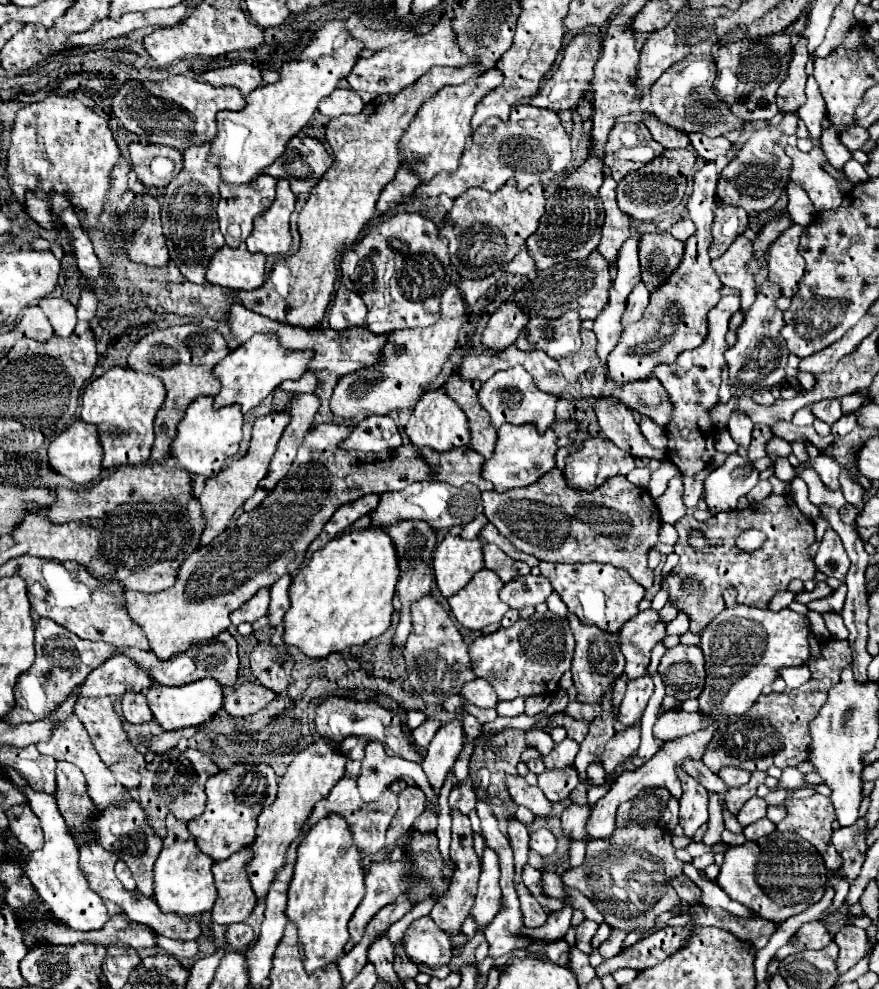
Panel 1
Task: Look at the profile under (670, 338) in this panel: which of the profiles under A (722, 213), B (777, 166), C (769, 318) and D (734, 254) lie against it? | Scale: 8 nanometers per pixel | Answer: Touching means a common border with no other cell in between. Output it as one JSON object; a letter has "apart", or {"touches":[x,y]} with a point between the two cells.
{"A":{"touches":[711,234]},"B":{"touches":[715,186]},"C":"apart","D":{"touches":[716,272]}}

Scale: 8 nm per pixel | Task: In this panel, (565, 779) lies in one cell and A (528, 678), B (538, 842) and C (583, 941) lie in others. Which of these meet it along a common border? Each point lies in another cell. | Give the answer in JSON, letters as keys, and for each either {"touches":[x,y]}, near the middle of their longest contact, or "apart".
{"A":"apart","B":"apart","C":"apart"}

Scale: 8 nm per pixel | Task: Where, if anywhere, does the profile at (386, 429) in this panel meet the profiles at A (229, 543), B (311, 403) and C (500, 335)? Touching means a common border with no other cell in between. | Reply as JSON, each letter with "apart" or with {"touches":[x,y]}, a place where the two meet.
{"A":{"touches":[363,451]},"B":"apart","C":"apart"}

